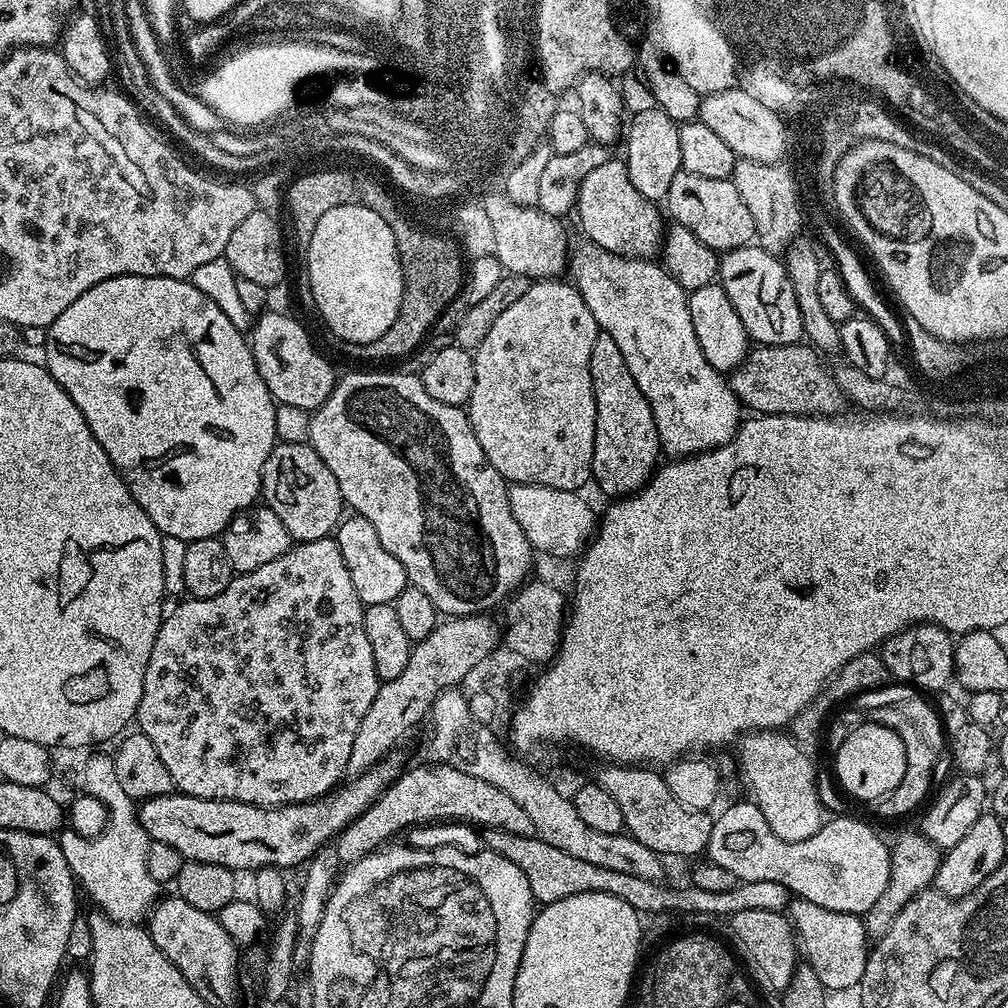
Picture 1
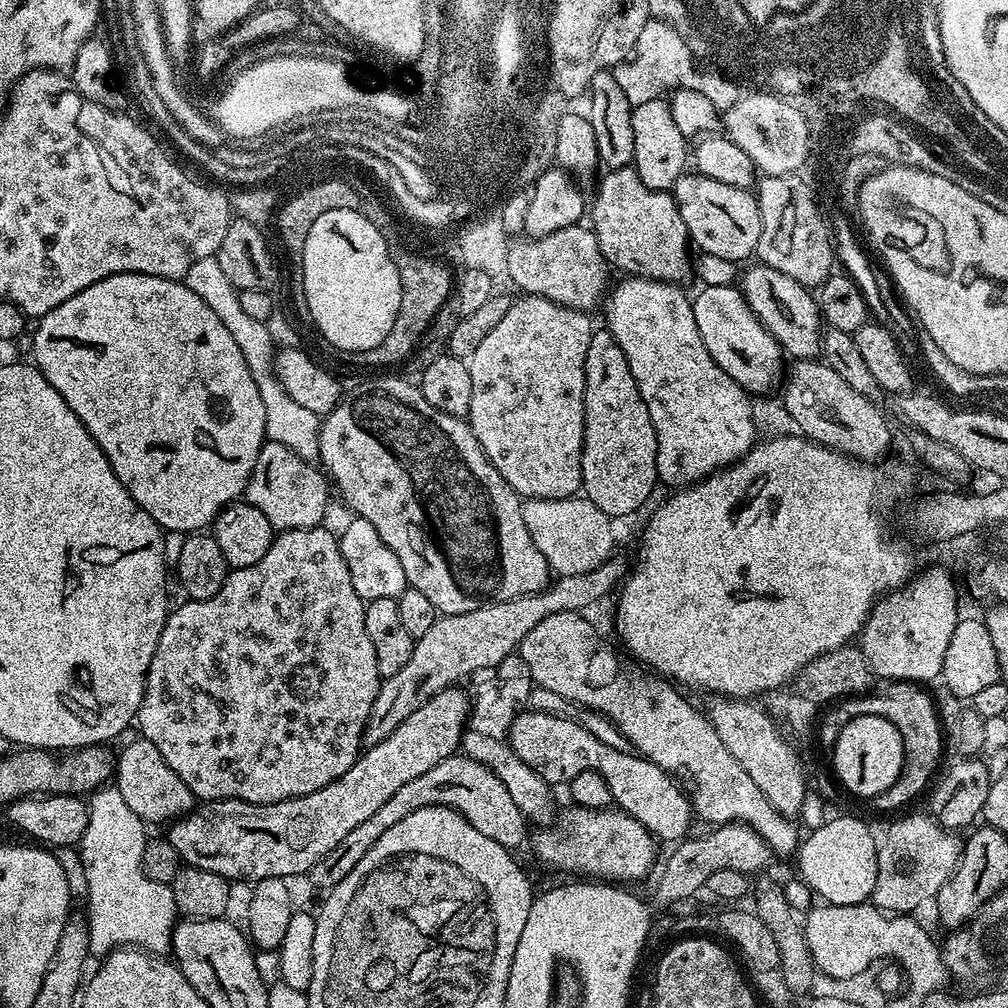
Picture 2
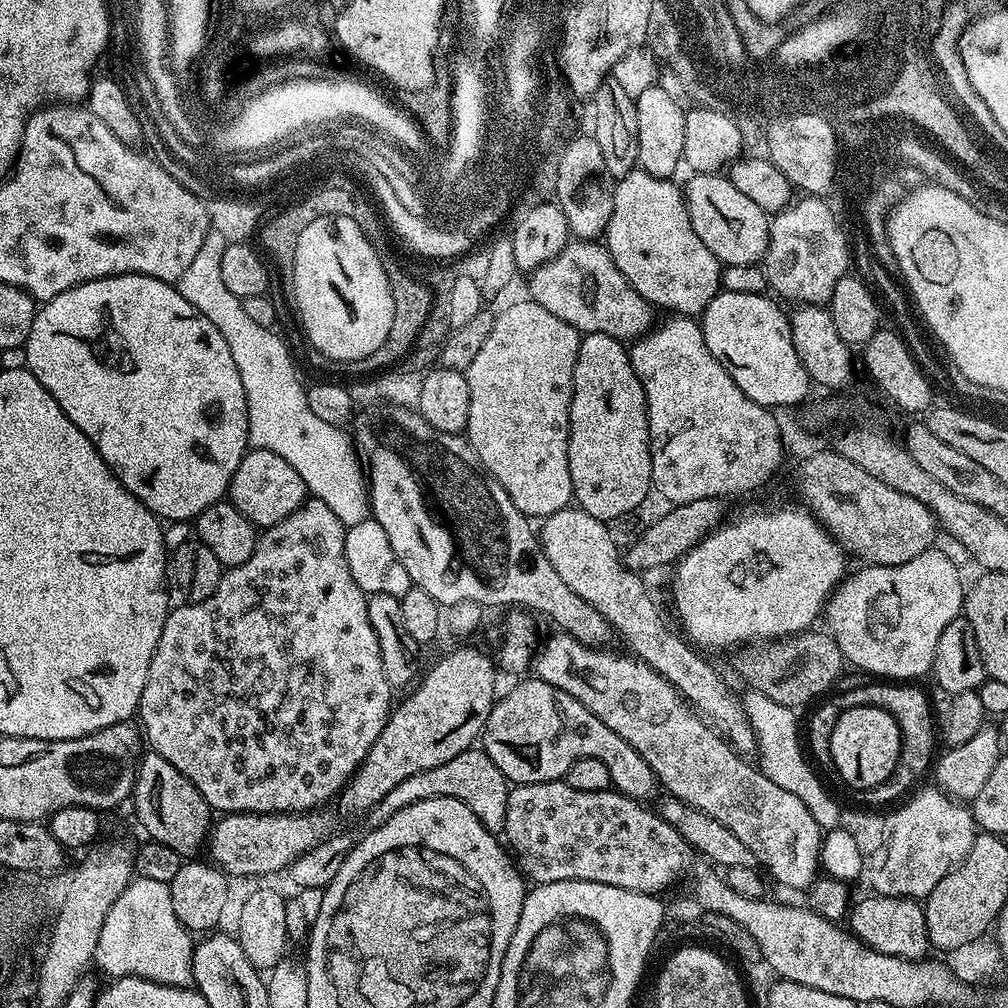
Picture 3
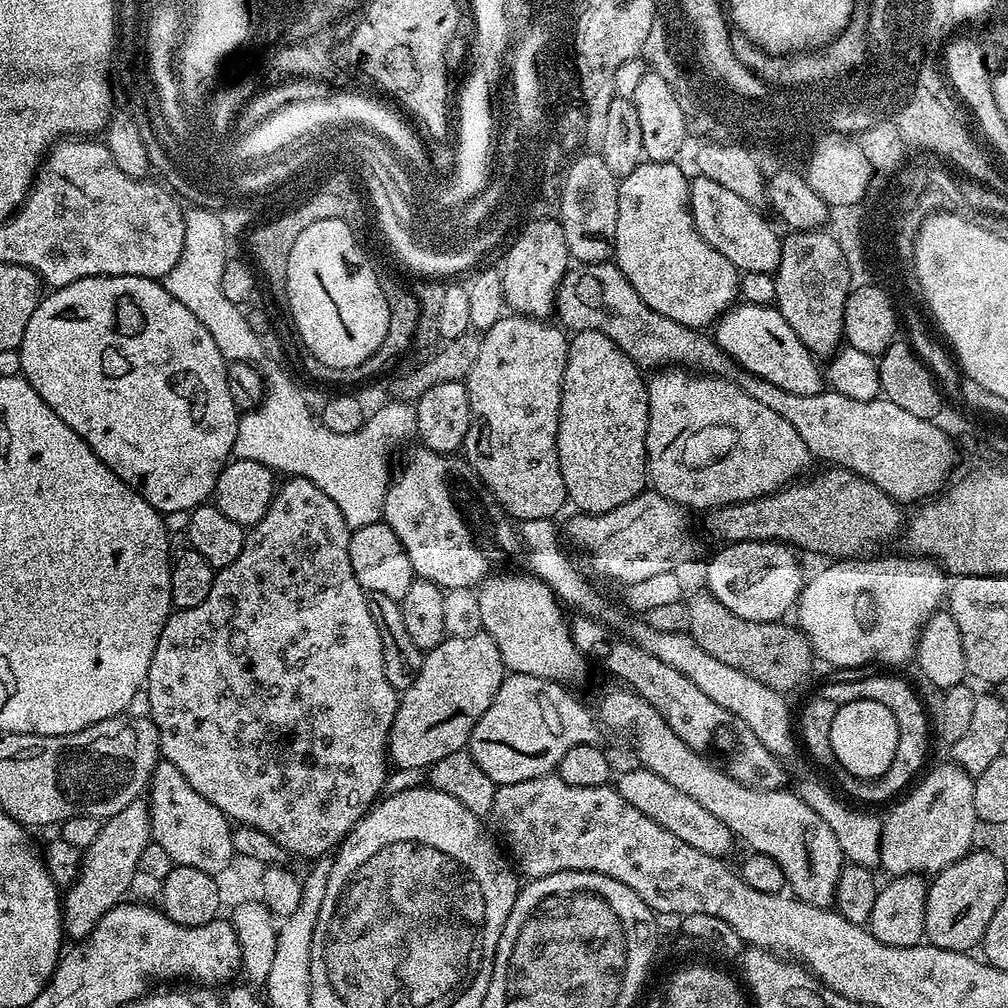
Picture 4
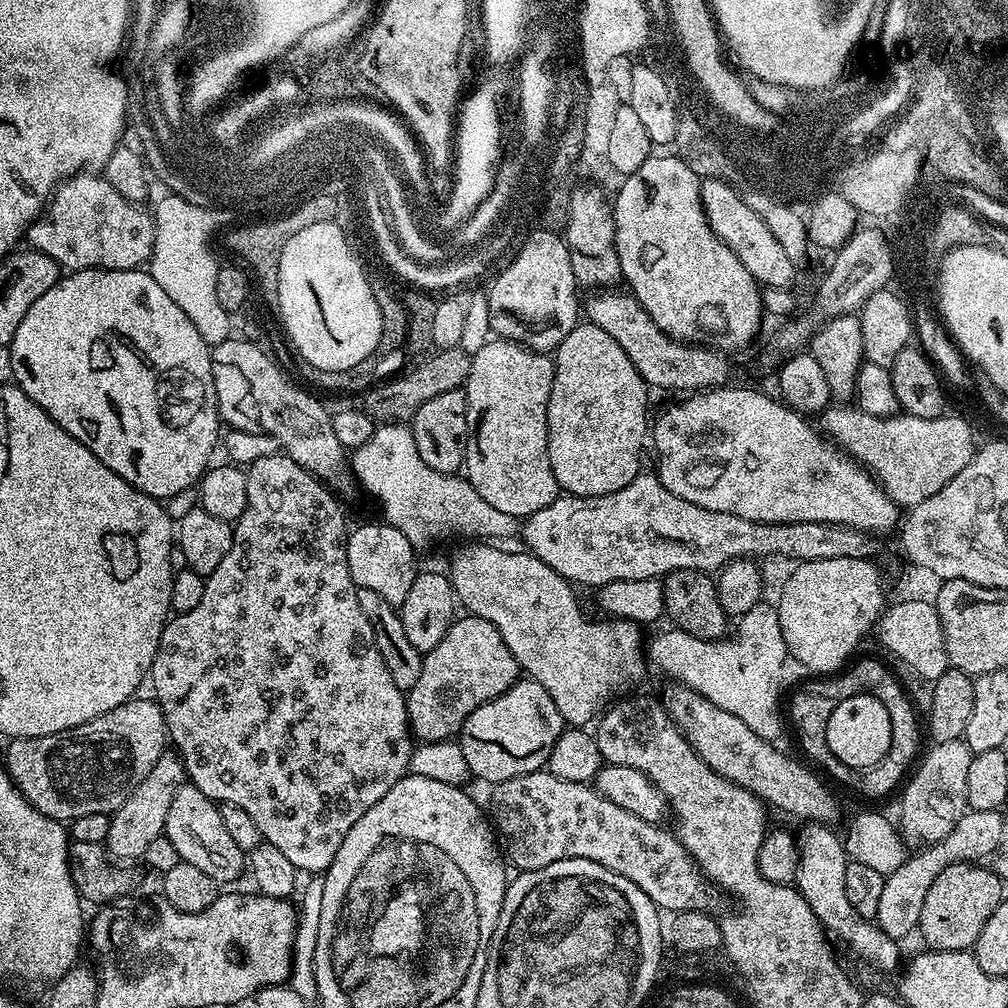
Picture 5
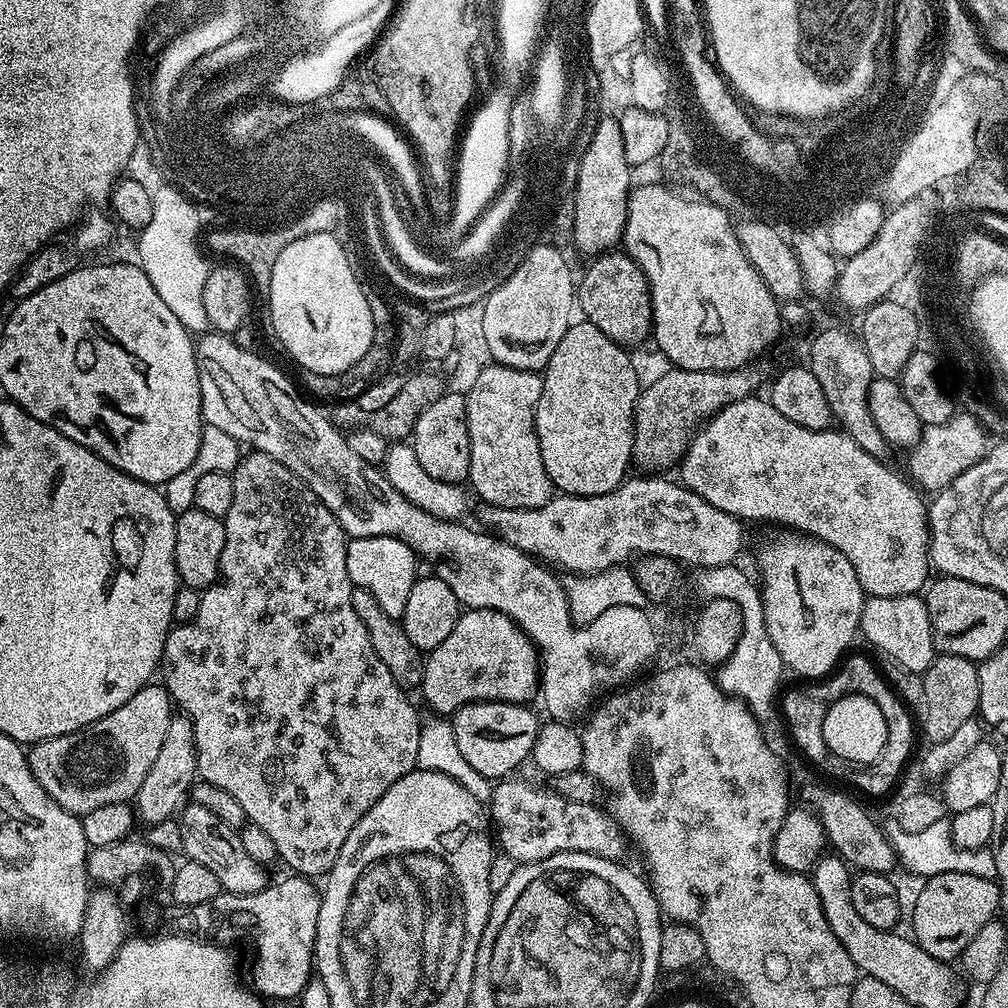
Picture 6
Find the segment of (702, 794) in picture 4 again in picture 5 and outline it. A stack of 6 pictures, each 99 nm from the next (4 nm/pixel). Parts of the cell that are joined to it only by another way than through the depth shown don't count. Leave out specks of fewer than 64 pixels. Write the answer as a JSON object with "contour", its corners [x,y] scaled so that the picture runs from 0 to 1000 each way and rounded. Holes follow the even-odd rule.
{"contour":[[[803,816],[799,821],[802,822],[792,829],[794,854],[788,874],[789,880],[794,882],[796,891],[800,891],[804,903],[808,903],[818,926],[826,930],[829,928],[851,951],[858,952],[863,959],[870,960],[873,964],[888,965],[894,959],[894,938],[891,933],[880,929],[862,910],[851,907],[851,903],[843,899],[843,891],[839,891],[839,859],[843,850],[837,841],[836,832],[832,828],[829,830],[825,826],[826,822],[816,817]]]}

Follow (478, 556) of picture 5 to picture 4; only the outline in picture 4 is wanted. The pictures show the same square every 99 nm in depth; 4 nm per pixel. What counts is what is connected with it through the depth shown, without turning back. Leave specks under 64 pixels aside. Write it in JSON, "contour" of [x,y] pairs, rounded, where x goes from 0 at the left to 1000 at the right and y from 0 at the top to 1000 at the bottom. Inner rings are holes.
{"contour":[[[500,567],[497,571],[485,570],[471,586],[478,609],[478,624],[490,633],[498,649],[500,662],[505,668],[517,667],[530,673],[542,673],[553,677],[575,675],[582,669],[580,648],[575,647],[573,641],[569,641],[564,612],[560,612],[561,604],[548,588],[546,581],[539,579],[527,569],[515,571],[512,567]]]}

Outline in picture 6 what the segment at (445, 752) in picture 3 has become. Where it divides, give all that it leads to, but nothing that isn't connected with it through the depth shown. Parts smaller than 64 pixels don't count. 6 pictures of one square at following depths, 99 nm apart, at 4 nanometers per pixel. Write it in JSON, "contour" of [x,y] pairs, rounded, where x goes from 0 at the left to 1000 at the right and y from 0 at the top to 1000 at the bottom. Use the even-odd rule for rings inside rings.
{"contour":[[[466,603],[457,606],[456,611],[453,613],[452,620],[449,625],[441,634],[438,639],[431,644],[429,647],[424,648],[421,657],[421,676],[416,681],[416,686],[421,687],[421,694],[430,702],[429,706],[436,708],[438,711],[447,711],[459,698],[471,698],[478,694],[497,694],[499,698],[519,698],[527,695],[527,690],[533,689],[534,684],[537,682],[536,677],[536,649],[532,645],[527,633],[519,627],[513,619],[508,616],[502,609],[498,609],[494,605],[482,605],[481,603]]]}

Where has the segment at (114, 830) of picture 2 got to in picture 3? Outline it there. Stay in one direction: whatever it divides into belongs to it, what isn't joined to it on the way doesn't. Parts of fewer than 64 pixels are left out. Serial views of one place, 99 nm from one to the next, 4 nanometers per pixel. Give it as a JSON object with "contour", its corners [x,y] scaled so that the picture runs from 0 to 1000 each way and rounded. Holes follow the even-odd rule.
{"contour":[[[134,870],[114,892],[102,913],[92,955],[109,970],[135,968],[174,980],[189,980],[193,977],[193,938],[191,928],[181,919],[173,906],[167,877]]]}

